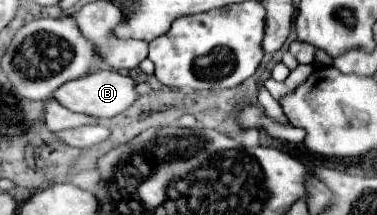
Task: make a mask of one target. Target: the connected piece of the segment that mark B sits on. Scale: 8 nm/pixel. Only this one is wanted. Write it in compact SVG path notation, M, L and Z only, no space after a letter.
M106 69L106 71L96 71L96 73L90 73L90 75L84 75L80 79L70 81L70 83L64 83L56 91L54 99L70 111L108 119L108 117L114 117L114 115L126 111L138 99L138 91L136 91L136 81L132 77Z

